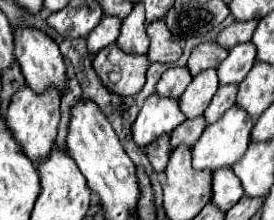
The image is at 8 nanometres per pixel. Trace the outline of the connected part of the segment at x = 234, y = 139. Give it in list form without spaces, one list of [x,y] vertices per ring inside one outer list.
[[[231,107],[219,121],[207,125],[201,139],[193,145],[193,167],[211,171],[231,167],[247,151],[253,125],[255,119],[247,111]]]

